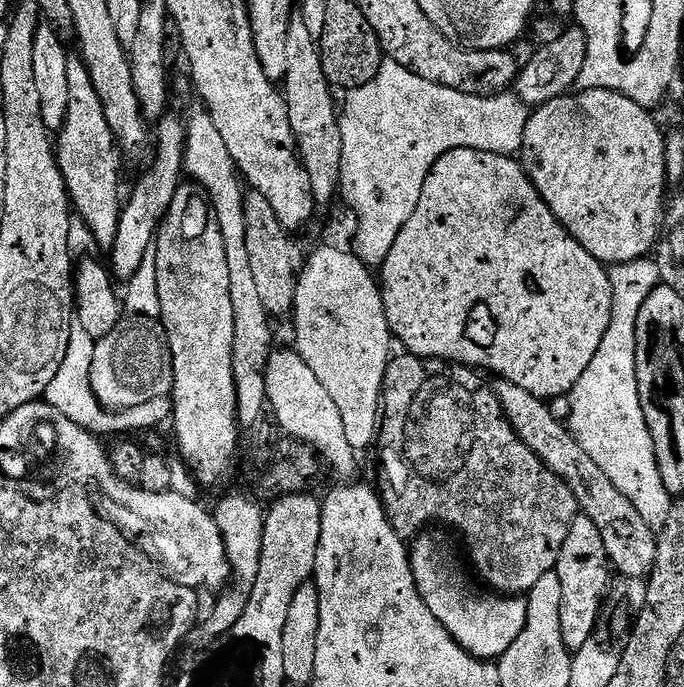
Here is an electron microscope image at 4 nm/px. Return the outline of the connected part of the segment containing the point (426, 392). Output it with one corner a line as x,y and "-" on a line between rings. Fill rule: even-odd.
397,355
388,361
382,397
382,419
378,425
378,448
380,444
380,484
378,483
378,488
382,493
384,513
388,515
388,521
392,523
394,531
405,542
419,536
429,526
447,526
453,533
455,533
454,531
461,532
468,539
468,556
472,559
477,574
485,580
483,583
491,591
510,596
527,594
534,586
534,582
538,582
538,578
542,578
542,574
555,569
558,554
562,554
562,542
566,542
566,534
570,534
570,522
574,522
574,518
580,512
580,507
570,486
561,476
547,468
518,439
508,417
504,415
504,408
495,391
489,385
488,388
484,385
484,380
480,377
483,375
479,371
462,364
453,364
447,360
430,360
422,356
403,355

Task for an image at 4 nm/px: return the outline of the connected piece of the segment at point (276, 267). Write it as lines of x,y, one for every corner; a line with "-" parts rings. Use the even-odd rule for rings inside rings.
249,191
244,198
246,214
246,250
250,257
250,267
262,306
266,306
269,317
293,315
296,307
296,282
298,279
298,260
296,264
296,244
291,240
289,229
278,222
270,202
262,194

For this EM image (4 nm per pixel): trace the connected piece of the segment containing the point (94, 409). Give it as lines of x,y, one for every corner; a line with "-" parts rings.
73,323
71,328
70,346
67,347
66,358
59,367
58,374
44,395
45,403
55,409
57,415
70,418
75,425
84,429
89,435
108,436
110,434
126,434
140,432
154,428
162,423
166,424
172,417
172,399
169,396
154,398
139,406
123,409
108,409
93,394
90,382
90,366
96,349
95,341
90,338
80,324

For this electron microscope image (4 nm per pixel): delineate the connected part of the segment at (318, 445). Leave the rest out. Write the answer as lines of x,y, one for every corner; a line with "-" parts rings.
291,347
274,350
268,359
264,371
266,378
267,403
276,415
281,433
293,440
303,440
309,444
325,465
332,467
332,472
344,482
351,481
356,472
357,449
350,446
346,439
346,426
342,422
342,413
338,410
334,398
326,391
326,386
318,382
314,370
302,362
302,358

